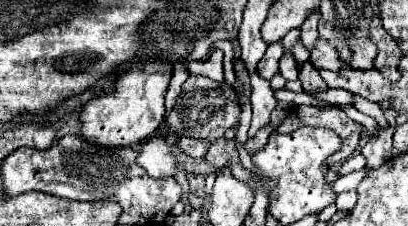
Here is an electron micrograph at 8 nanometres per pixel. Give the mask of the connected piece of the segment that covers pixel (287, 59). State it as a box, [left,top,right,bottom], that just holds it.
[279,54,298,80]

